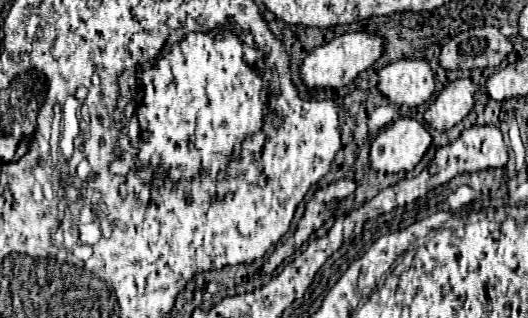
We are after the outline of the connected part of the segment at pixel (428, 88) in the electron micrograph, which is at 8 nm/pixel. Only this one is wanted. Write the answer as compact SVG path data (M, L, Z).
M397 60L377 72L379 92L395 106L421 106L435 90L431 66L421 60Z

